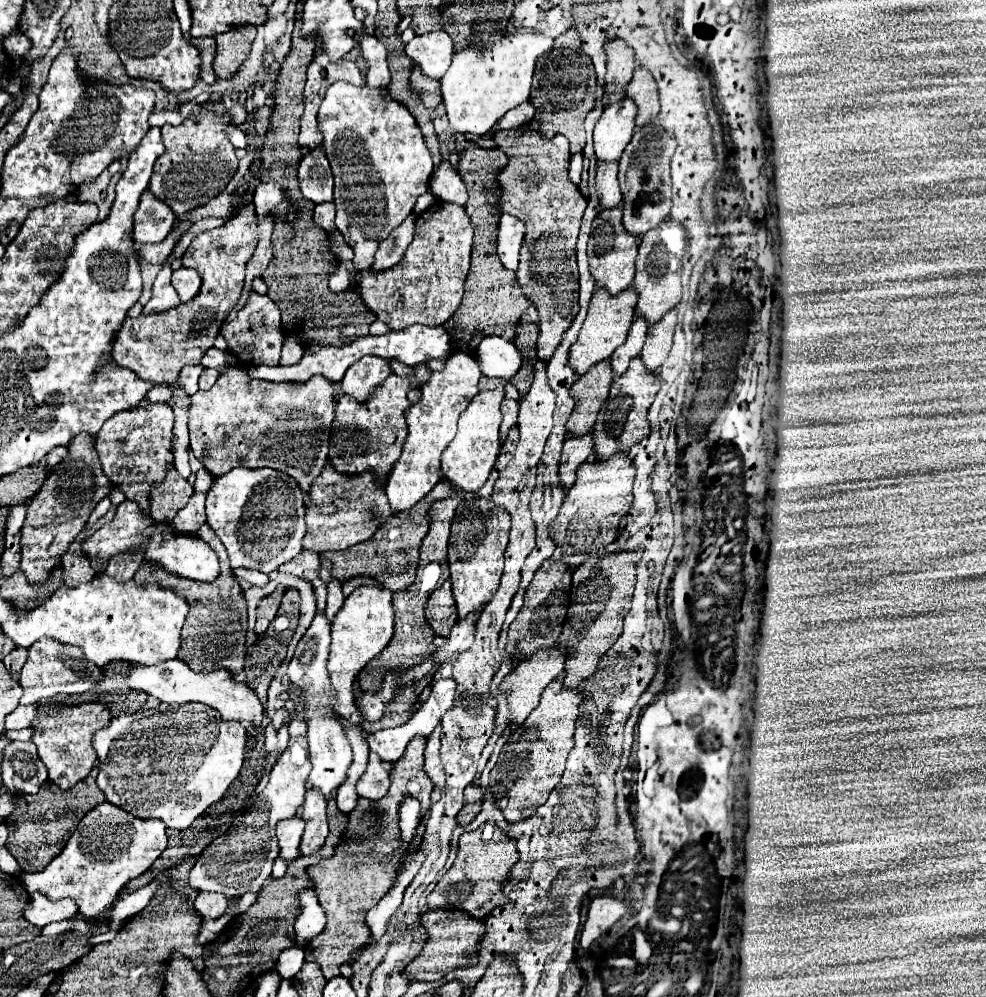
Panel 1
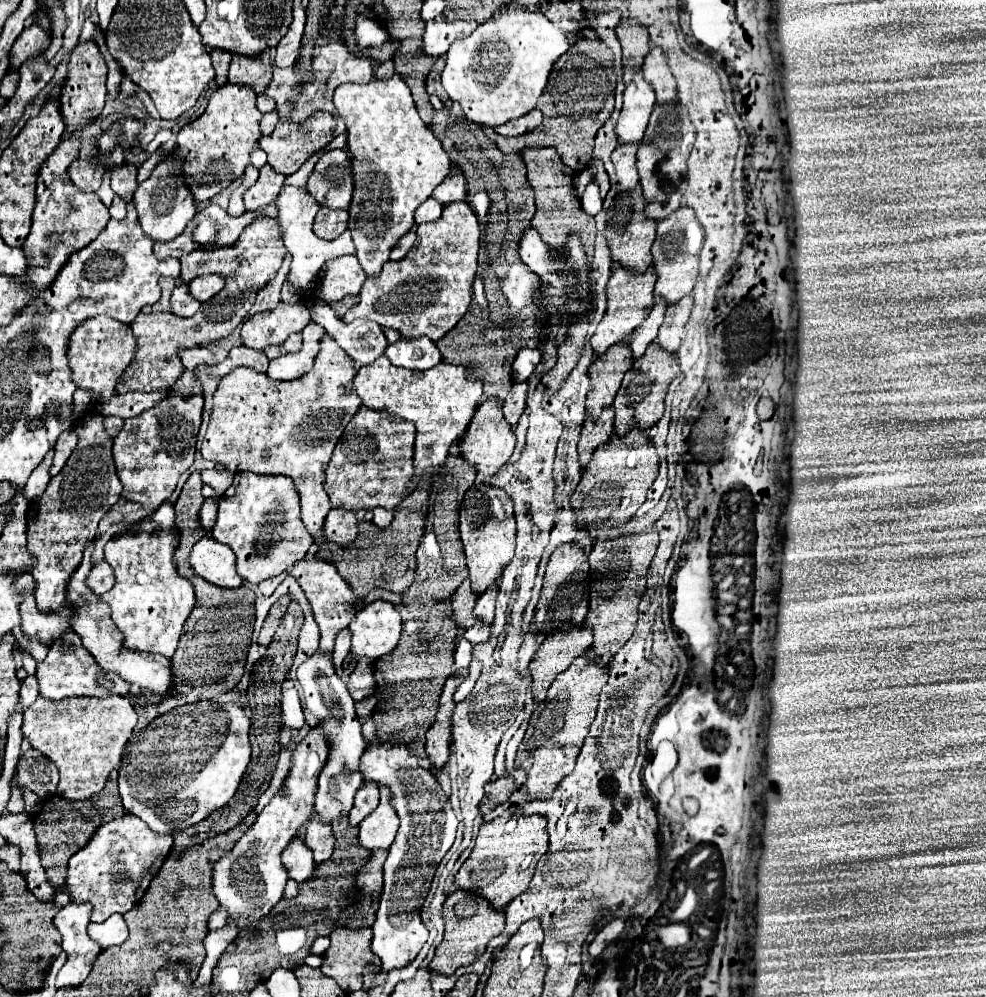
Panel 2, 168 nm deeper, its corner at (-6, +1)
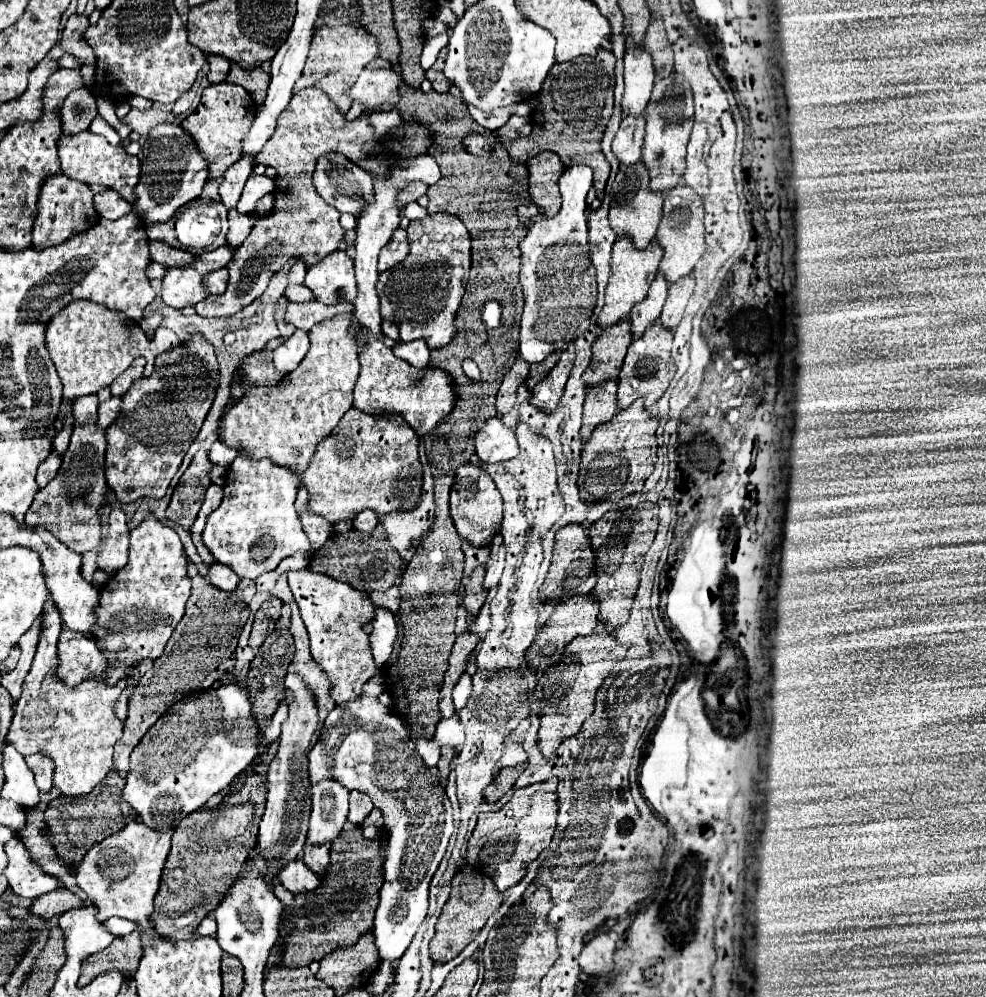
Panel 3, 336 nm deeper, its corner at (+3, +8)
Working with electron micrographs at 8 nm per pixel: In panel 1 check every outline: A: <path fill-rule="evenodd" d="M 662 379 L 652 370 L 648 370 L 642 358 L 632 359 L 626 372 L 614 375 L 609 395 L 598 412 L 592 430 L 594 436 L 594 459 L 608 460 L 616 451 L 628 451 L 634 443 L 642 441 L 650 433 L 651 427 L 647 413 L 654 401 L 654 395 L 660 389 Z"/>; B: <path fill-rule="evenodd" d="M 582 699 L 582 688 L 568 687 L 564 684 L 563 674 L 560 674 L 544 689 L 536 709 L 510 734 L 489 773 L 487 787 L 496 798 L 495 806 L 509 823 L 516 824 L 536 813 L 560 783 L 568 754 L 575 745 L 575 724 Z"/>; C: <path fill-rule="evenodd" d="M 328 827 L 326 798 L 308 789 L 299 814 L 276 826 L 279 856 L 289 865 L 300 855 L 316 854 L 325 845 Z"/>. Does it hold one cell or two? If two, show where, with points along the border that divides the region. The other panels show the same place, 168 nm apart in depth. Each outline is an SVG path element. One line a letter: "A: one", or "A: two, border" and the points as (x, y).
A: one
B: one
C: two, border (298, 814), (304, 823), (299, 844), (299, 852), (301, 854)

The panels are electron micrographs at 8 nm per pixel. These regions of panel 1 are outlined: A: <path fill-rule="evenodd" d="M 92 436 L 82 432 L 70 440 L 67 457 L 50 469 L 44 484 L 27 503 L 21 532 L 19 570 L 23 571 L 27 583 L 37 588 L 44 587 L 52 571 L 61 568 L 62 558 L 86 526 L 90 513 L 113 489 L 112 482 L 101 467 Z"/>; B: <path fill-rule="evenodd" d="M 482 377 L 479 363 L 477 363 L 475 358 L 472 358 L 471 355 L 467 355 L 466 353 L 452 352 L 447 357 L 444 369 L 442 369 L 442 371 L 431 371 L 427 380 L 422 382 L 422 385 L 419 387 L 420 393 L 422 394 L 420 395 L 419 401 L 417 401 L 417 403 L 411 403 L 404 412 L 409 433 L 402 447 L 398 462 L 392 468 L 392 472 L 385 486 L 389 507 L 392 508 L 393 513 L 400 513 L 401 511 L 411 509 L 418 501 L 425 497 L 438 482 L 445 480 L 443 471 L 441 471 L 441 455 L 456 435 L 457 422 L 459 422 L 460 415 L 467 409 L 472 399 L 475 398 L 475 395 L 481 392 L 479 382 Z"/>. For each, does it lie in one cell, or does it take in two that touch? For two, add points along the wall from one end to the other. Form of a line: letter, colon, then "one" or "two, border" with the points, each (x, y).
A: one
B: one

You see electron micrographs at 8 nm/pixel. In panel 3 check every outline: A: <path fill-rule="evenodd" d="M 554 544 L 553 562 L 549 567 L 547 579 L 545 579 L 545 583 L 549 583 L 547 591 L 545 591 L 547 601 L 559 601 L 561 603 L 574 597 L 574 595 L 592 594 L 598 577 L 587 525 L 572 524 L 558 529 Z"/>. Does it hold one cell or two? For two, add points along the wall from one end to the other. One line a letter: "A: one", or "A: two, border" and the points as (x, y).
A: one

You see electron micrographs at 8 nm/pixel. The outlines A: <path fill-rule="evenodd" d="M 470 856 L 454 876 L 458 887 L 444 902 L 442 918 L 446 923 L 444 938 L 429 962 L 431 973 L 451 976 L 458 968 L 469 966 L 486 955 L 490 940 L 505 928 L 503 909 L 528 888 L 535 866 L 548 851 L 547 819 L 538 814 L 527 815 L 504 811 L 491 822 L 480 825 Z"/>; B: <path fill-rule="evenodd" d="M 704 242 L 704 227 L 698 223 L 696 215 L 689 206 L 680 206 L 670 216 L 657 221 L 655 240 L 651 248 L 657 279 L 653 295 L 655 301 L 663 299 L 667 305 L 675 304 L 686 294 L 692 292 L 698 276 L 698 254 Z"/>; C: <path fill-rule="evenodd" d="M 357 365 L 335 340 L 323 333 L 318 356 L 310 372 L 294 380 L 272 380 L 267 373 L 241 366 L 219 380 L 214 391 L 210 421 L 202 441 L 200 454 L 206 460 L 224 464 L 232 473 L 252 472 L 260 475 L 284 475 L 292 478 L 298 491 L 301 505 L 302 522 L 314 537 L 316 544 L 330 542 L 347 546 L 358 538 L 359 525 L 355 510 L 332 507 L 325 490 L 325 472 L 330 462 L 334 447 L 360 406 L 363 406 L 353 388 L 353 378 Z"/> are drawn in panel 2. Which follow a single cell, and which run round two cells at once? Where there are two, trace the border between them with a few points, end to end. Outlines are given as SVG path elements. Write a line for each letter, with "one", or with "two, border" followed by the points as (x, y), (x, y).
A: two, border (458, 889), (473, 892), (483, 897), (495, 909), (502, 911)
B: one
C: two, border (333, 507), (328, 511), (321, 525), (320, 532), (325, 541)

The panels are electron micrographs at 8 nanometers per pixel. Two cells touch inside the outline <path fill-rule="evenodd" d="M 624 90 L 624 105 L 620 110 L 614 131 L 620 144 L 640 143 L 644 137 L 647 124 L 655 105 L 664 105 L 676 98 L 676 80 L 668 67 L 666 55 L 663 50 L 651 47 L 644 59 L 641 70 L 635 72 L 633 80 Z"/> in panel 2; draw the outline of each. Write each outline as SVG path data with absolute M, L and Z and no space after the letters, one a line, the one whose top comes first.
M651 47L641 68L643 78L653 87L656 105L664 105L676 98L676 80L668 67L663 50Z
M641 70L624 90L624 105L620 110L614 131L620 144L640 143L656 105L653 87L643 78Z

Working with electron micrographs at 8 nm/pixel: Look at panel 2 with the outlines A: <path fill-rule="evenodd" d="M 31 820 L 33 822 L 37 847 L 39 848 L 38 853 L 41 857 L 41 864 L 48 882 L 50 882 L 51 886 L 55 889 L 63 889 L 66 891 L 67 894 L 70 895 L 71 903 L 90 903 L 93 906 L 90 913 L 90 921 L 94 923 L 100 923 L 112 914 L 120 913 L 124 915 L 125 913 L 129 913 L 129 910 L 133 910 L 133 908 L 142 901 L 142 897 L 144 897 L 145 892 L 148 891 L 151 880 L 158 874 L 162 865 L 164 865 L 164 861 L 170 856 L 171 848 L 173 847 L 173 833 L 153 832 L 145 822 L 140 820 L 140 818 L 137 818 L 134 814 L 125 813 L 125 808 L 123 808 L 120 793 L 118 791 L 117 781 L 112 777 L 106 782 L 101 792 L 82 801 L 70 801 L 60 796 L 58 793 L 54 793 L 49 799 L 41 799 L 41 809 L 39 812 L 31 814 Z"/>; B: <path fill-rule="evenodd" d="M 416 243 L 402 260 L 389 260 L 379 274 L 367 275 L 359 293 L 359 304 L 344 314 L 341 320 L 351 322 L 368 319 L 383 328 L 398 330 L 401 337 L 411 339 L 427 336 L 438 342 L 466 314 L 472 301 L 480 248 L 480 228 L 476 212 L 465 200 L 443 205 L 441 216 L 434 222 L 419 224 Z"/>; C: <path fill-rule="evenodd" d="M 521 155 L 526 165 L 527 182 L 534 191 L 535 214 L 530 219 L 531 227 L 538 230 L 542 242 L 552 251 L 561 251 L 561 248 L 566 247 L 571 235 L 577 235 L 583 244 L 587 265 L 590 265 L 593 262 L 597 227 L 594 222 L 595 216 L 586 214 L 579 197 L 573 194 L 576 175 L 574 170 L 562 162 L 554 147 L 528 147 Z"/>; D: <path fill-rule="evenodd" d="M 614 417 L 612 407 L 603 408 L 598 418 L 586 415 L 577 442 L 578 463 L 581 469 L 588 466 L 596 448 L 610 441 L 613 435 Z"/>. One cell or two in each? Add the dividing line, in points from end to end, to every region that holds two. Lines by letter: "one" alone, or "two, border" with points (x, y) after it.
A: two, border (124, 813), (101, 823), (86, 843), (68, 859), (62, 888)
B: one
C: one
D: one

